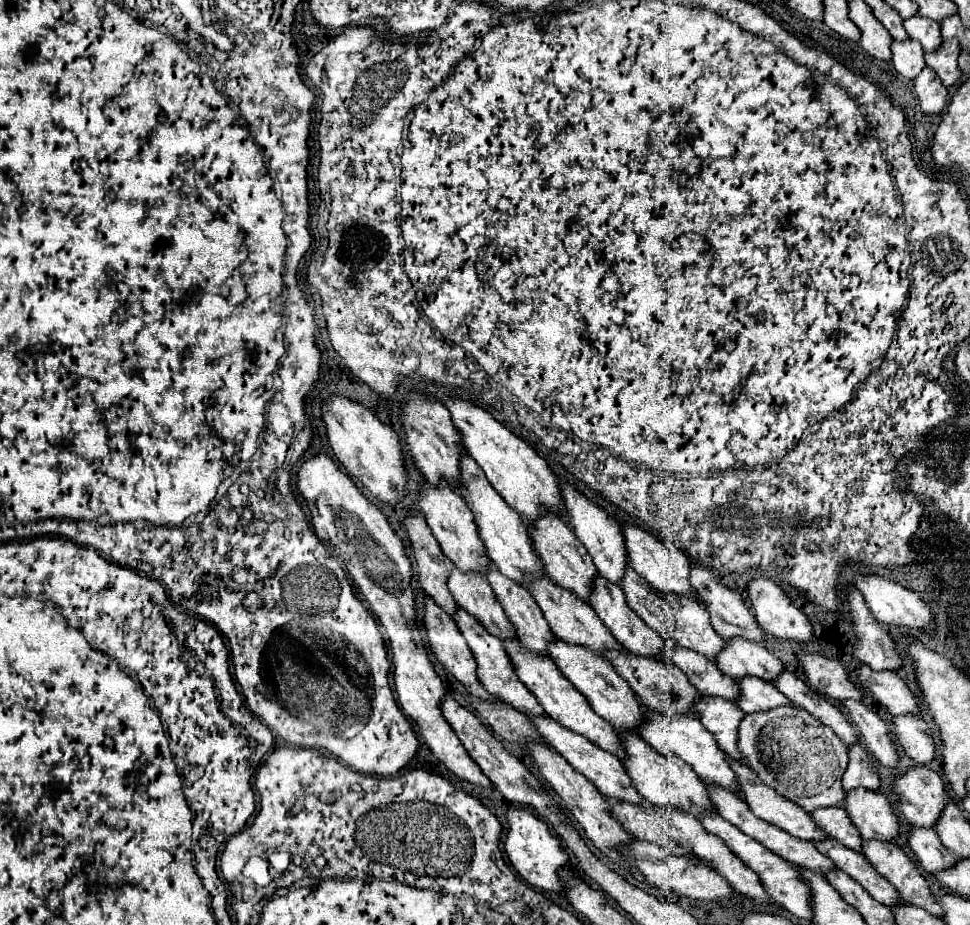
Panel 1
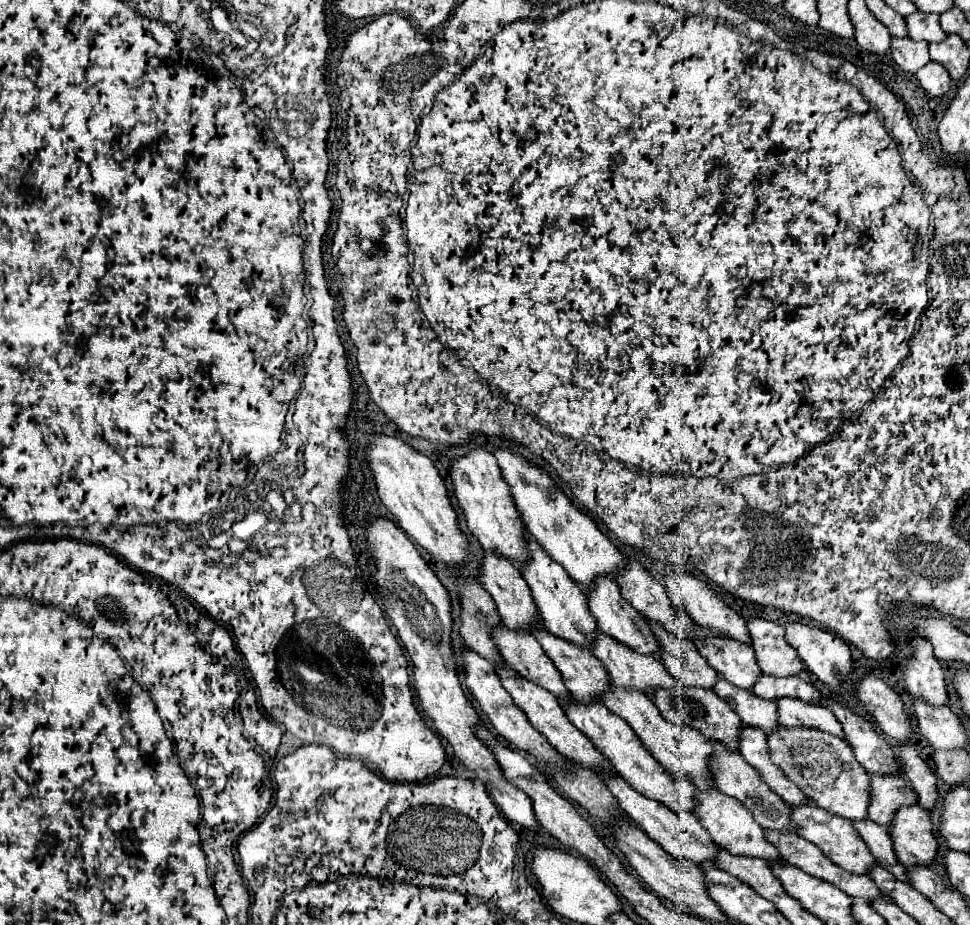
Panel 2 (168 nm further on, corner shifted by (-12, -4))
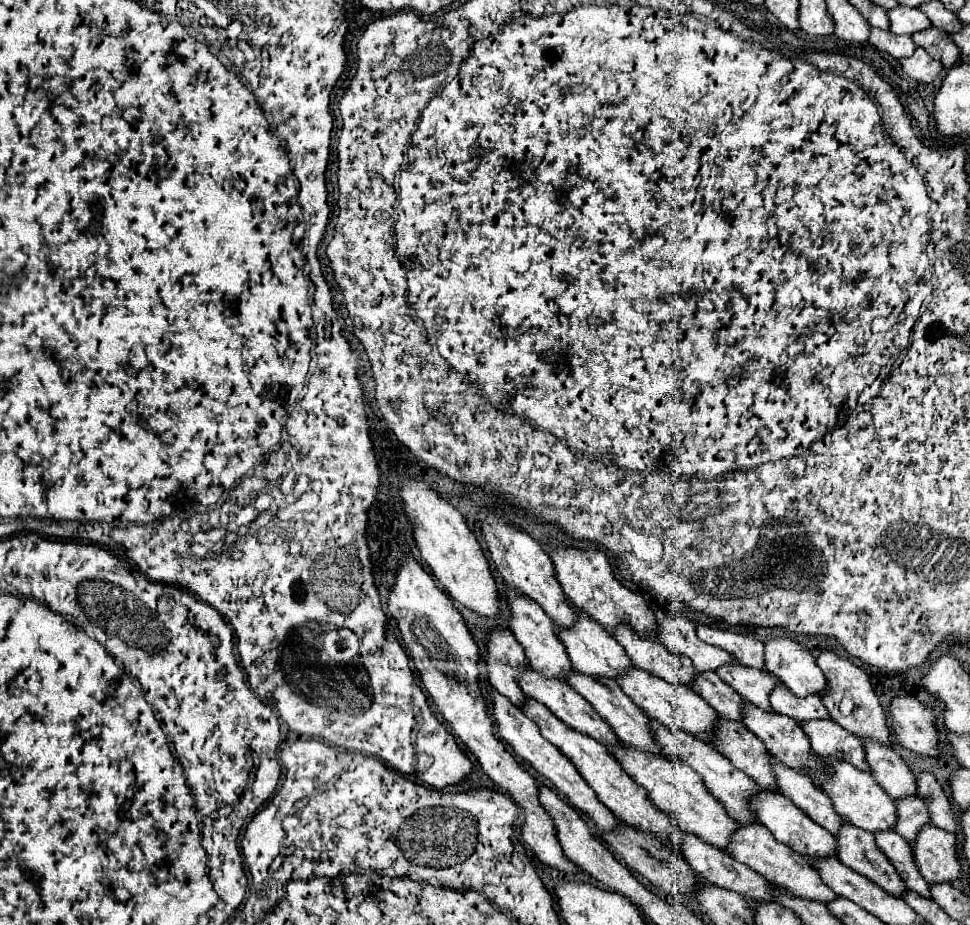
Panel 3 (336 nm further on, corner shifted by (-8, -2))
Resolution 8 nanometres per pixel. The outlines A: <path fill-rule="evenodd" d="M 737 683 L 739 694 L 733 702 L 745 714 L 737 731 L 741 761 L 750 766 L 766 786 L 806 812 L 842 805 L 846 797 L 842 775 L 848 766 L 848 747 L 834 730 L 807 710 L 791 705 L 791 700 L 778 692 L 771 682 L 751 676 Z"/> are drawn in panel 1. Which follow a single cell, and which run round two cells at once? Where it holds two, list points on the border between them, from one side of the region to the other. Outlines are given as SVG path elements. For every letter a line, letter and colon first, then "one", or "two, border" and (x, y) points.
A: two, border (790, 705), (778, 705), (745, 714)

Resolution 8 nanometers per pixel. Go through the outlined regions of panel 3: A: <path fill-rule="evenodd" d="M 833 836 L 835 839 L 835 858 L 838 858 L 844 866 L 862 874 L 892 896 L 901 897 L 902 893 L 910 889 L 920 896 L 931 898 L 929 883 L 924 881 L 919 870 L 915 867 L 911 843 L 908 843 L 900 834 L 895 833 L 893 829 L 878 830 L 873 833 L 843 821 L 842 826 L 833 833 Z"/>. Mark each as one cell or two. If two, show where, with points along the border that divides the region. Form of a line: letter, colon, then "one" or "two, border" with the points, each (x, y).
A: two, border (873, 833), (875, 846), (885, 856), (907, 888)

